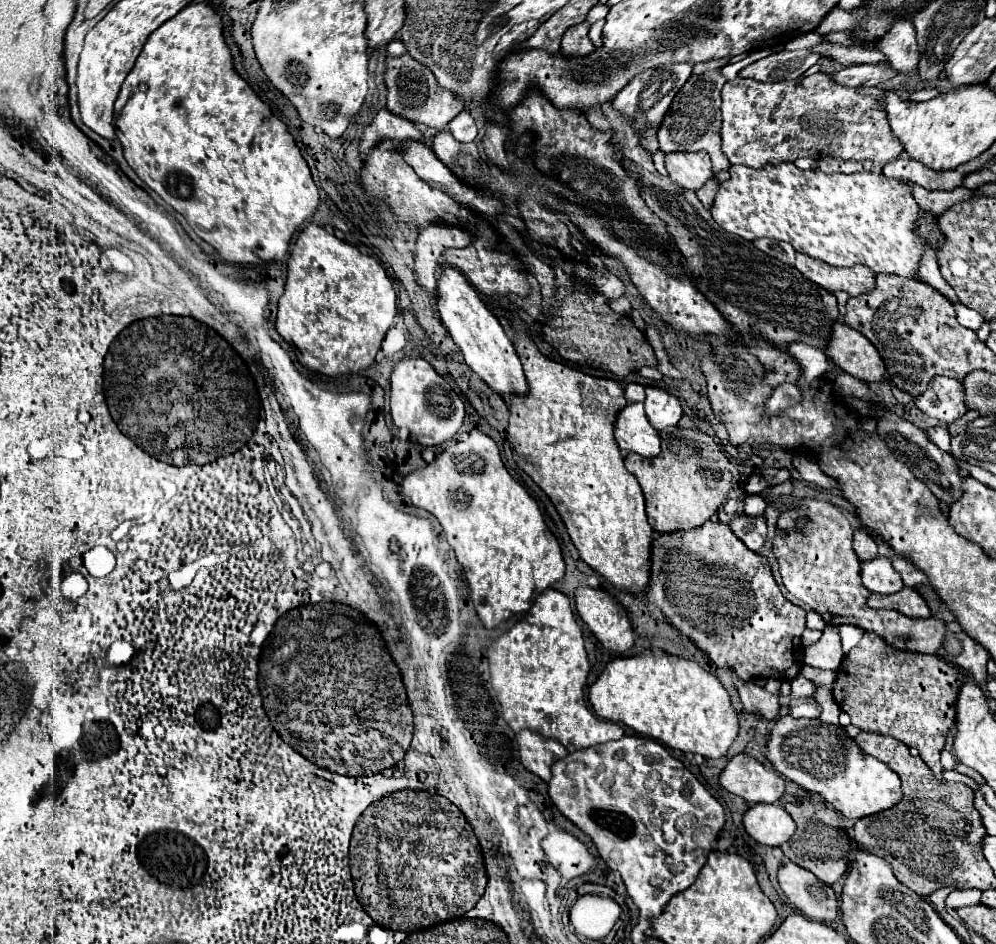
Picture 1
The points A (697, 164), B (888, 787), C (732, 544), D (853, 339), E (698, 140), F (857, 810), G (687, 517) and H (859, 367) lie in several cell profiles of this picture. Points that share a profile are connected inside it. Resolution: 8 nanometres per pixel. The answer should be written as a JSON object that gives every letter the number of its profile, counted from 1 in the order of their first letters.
{"A":1,"B":2,"C":3,"D":4,"E":5,"F":2,"G":6,"H":4}

